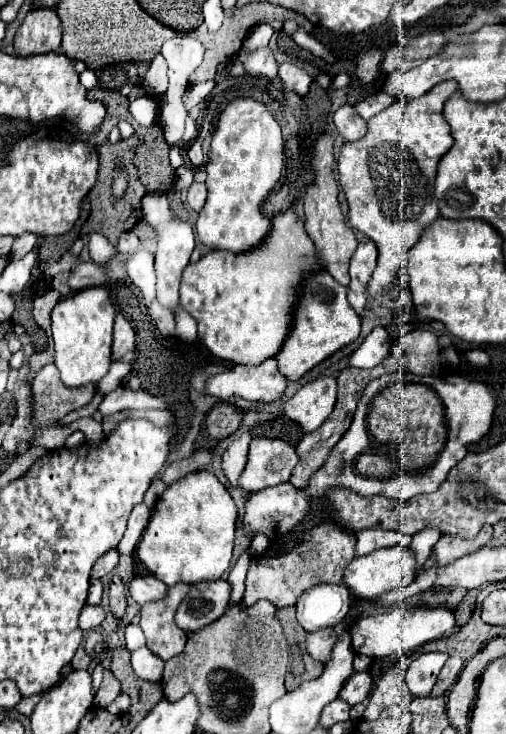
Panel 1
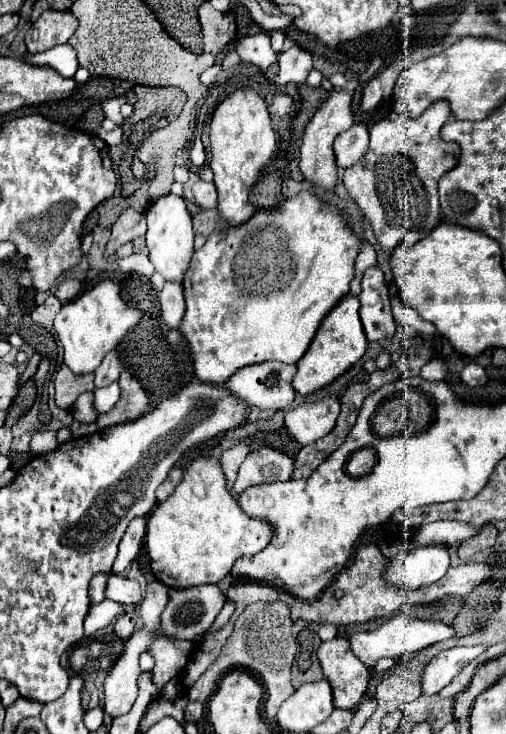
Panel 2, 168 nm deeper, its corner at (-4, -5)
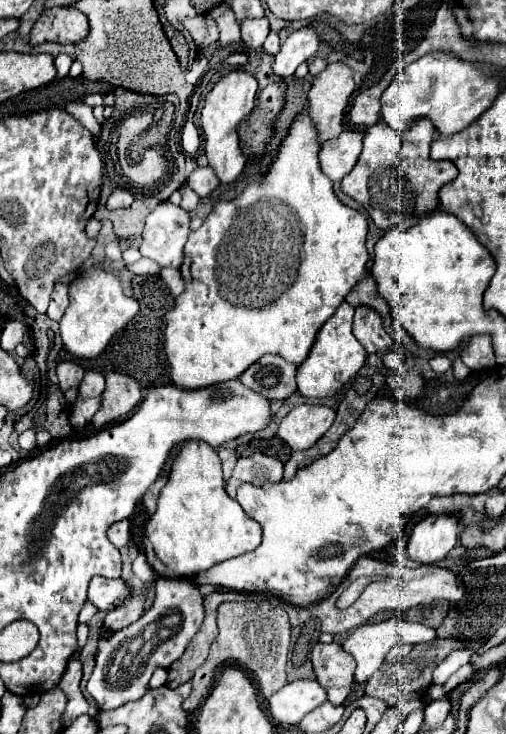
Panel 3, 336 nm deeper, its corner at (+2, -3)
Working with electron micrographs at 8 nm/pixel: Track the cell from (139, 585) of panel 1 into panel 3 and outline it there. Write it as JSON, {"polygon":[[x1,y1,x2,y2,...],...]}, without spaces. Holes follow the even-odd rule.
{"polygon":[[94,577,90,581,90,587,88,587,88,601,98,611,108,611,110,605,124,601,126,595,132,595,132,589,122,579]]}

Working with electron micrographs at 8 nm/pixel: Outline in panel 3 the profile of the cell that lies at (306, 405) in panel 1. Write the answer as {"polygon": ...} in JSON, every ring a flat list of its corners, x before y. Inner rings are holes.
{"polygon":[[296,405,280,423,278,437,292,449,312,447,334,423,336,411,326,405]]}

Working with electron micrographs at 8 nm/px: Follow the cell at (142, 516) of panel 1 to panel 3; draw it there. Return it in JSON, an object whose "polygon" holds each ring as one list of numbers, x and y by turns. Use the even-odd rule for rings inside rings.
{"polygon":[[124,519,120,523,114,523,110,529,108,529,108,539,118,547,122,549,124,545,128,545,130,541,130,521]]}

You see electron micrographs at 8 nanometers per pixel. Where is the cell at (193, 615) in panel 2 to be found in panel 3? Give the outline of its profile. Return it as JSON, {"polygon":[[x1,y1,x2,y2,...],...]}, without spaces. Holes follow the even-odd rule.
{"polygon":[[160,577,156,581,156,599,152,607,130,627,98,641,96,665,86,689,102,711,116,709,146,695,154,669,168,669,184,653,184,647,190,643,192,635,200,629,200,623,204,621,202,605,204,599,194,583,188,579]]}

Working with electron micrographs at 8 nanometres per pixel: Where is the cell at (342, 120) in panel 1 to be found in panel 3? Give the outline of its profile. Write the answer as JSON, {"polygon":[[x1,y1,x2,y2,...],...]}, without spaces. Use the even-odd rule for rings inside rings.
{"polygon":[[344,131,322,143,320,167,326,177,332,181,342,181,352,171,362,151,362,137,364,135,360,131]]}

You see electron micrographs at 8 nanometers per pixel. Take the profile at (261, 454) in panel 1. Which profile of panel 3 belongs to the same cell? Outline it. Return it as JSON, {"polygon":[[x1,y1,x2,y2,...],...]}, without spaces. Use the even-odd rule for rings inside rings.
{"polygon":[[264,453,240,457,232,471,232,477,226,481,226,493,230,497,236,497,236,489,244,481,252,485,278,483,282,479,282,473,284,473,284,465,276,457,268,457]]}

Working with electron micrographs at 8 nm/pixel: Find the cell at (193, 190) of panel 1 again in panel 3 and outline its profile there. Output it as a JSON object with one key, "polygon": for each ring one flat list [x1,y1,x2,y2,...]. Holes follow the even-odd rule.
{"polygon":[[210,165,206,167,196,167,190,177,188,177,188,187,198,195,198,197,206,197,208,193,212,193,218,187,218,177,214,173,214,169]]}

